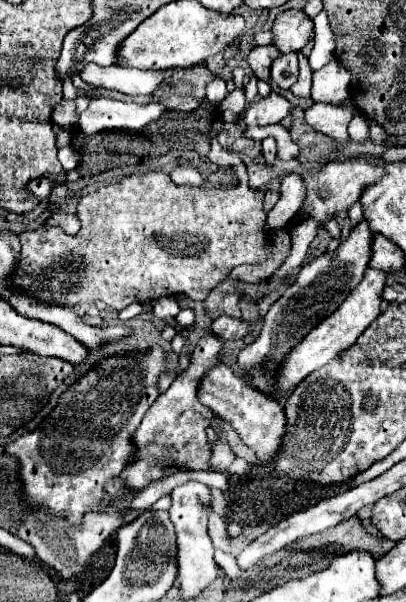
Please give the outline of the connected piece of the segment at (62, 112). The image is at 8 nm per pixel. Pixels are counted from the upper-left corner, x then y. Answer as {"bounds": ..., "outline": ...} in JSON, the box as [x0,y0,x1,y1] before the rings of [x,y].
{"bounds":[52,100,78,128],"outline":[[[62,100],[52,110],[52,122],[62,128],[74,128],[78,124],[78,116],[74,114],[74,108],[76,108],[74,100]]]}

